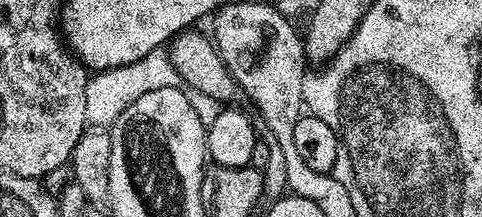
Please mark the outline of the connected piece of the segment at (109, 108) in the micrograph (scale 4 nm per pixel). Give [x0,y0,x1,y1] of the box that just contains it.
[84,49,180,129]

